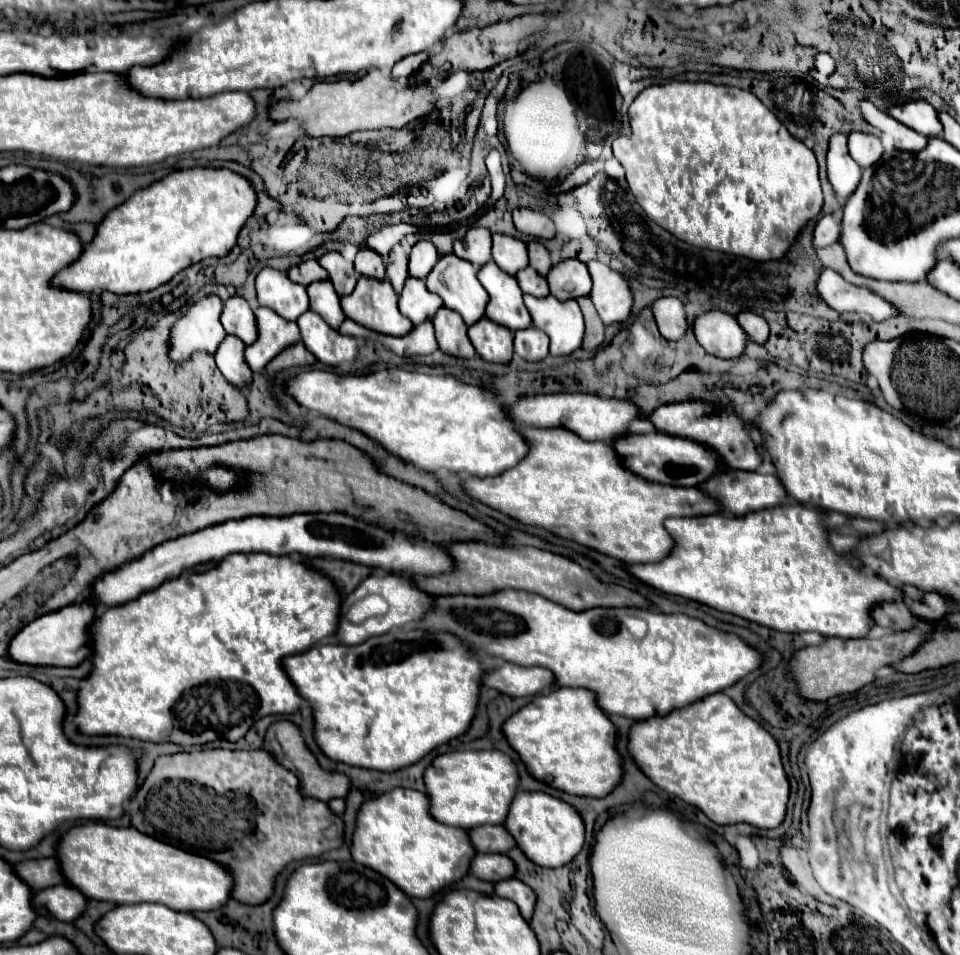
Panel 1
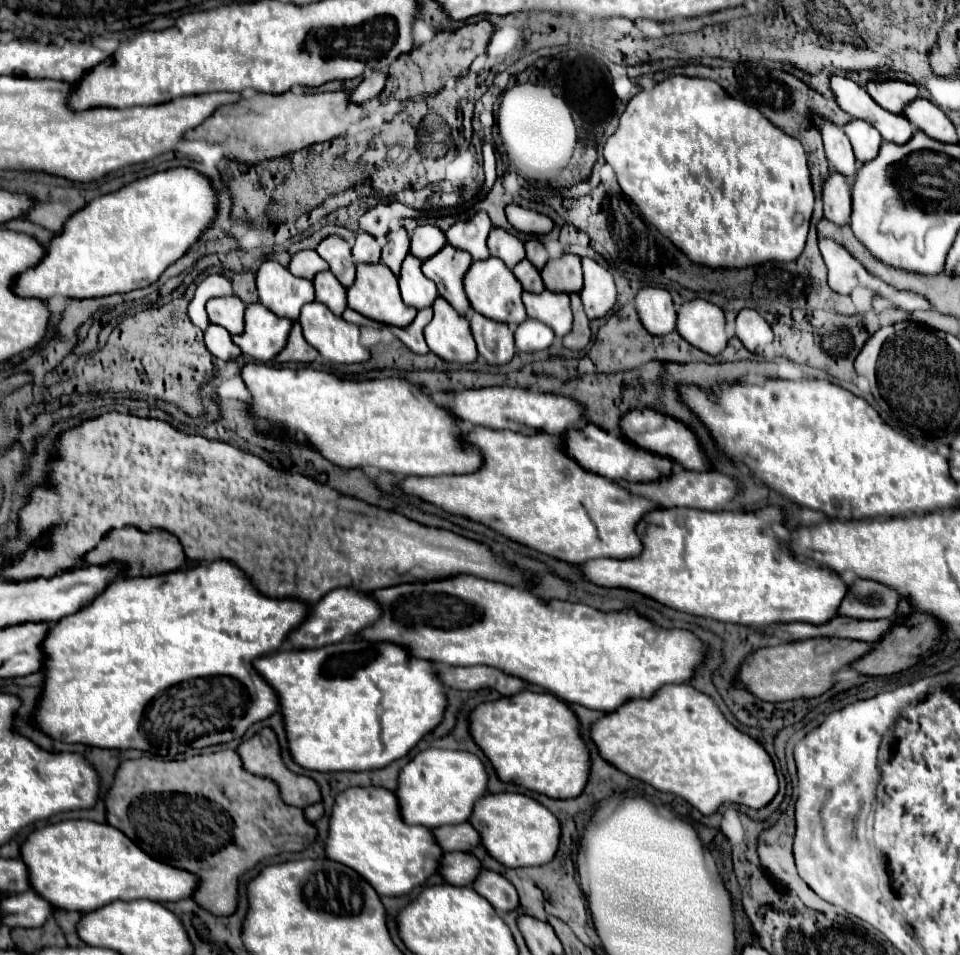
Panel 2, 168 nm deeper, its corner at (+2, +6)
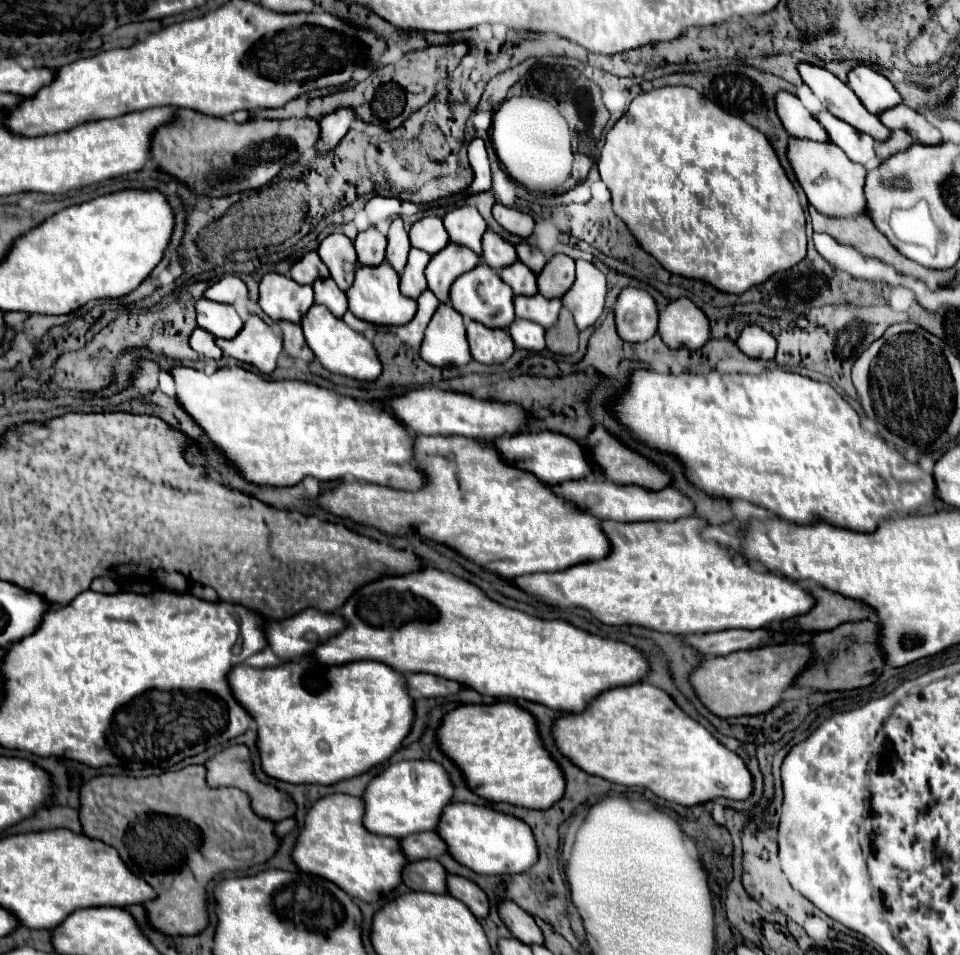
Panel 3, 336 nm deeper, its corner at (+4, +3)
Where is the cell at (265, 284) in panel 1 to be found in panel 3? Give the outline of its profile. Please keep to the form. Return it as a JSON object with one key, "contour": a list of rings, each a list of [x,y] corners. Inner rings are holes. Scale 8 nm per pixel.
{"contour":[[[264,273],[262,281],[260,281],[260,307],[262,311],[272,319],[272,321],[292,321],[292,323],[300,323],[304,311],[310,309],[310,305],[314,303],[314,293],[310,285],[300,285],[294,279],[280,275],[280,273]]]}

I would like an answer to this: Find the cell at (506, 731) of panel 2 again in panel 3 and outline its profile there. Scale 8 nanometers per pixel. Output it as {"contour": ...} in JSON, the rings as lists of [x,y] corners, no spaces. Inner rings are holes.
{"contour":[[[512,701],[456,707],[444,715],[438,743],[464,771],[470,789],[492,803],[506,801],[528,809],[548,809],[564,797],[564,771],[548,753],[536,717]]]}

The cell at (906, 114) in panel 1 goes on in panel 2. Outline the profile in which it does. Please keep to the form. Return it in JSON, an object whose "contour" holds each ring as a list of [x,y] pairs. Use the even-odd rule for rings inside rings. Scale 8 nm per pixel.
{"contour":[[[886,80],[886,82],[868,82],[866,92],[872,96],[876,104],[892,114],[902,114],[904,106],[918,98],[918,88],[914,84],[902,80]]]}

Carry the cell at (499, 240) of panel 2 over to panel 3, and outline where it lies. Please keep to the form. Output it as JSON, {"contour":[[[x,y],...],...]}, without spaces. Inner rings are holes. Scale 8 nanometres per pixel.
{"contour":[[[486,231],[484,239],[482,239],[482,249],[484,249],[484,263],[488,263],[494,269],[502,269],[508,267],[510,263],[518,261],[516,249],[512,243],[504,241],[498,233],[494,231]]]}

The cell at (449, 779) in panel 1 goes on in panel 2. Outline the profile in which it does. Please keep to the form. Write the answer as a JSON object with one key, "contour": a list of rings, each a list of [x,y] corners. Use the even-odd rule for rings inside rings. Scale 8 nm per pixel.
{"contour":[[[428,748],[418,752],[400,770],[394,794],[400,802],[400,818],[406,824],[420,824],[426,828],[462,824],[472,814],[474,802],[486,794],[486,772],[482,762],[470,752]]]}

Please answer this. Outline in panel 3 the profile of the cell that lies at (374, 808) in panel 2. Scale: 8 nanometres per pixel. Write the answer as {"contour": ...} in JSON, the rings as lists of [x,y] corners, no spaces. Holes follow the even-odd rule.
{"contour":[[[344,793],[326,795],[316,801],[306,815],[306,825],[298,837],[292,857],[300,871],[332,879],[354,899],[376,903],[402,885],[402,871],[410,861],[400,847],[400,839],[376,835],[364,827],[364,807],[362,797]]]}

